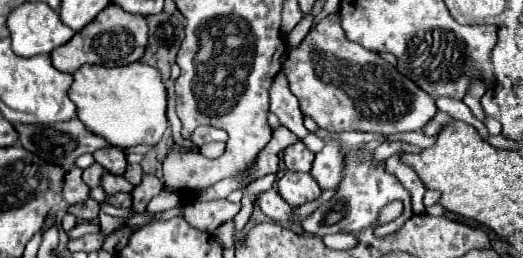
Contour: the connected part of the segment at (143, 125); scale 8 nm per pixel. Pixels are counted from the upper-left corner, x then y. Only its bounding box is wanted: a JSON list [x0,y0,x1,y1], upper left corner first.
[68,62,168,148]

